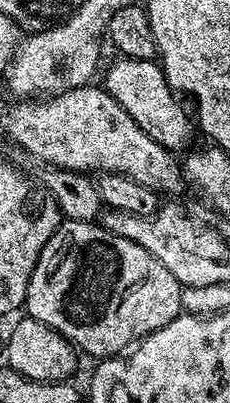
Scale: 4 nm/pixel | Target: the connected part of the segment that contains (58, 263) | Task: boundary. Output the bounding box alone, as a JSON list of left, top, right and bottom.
[23,220,183,359]

